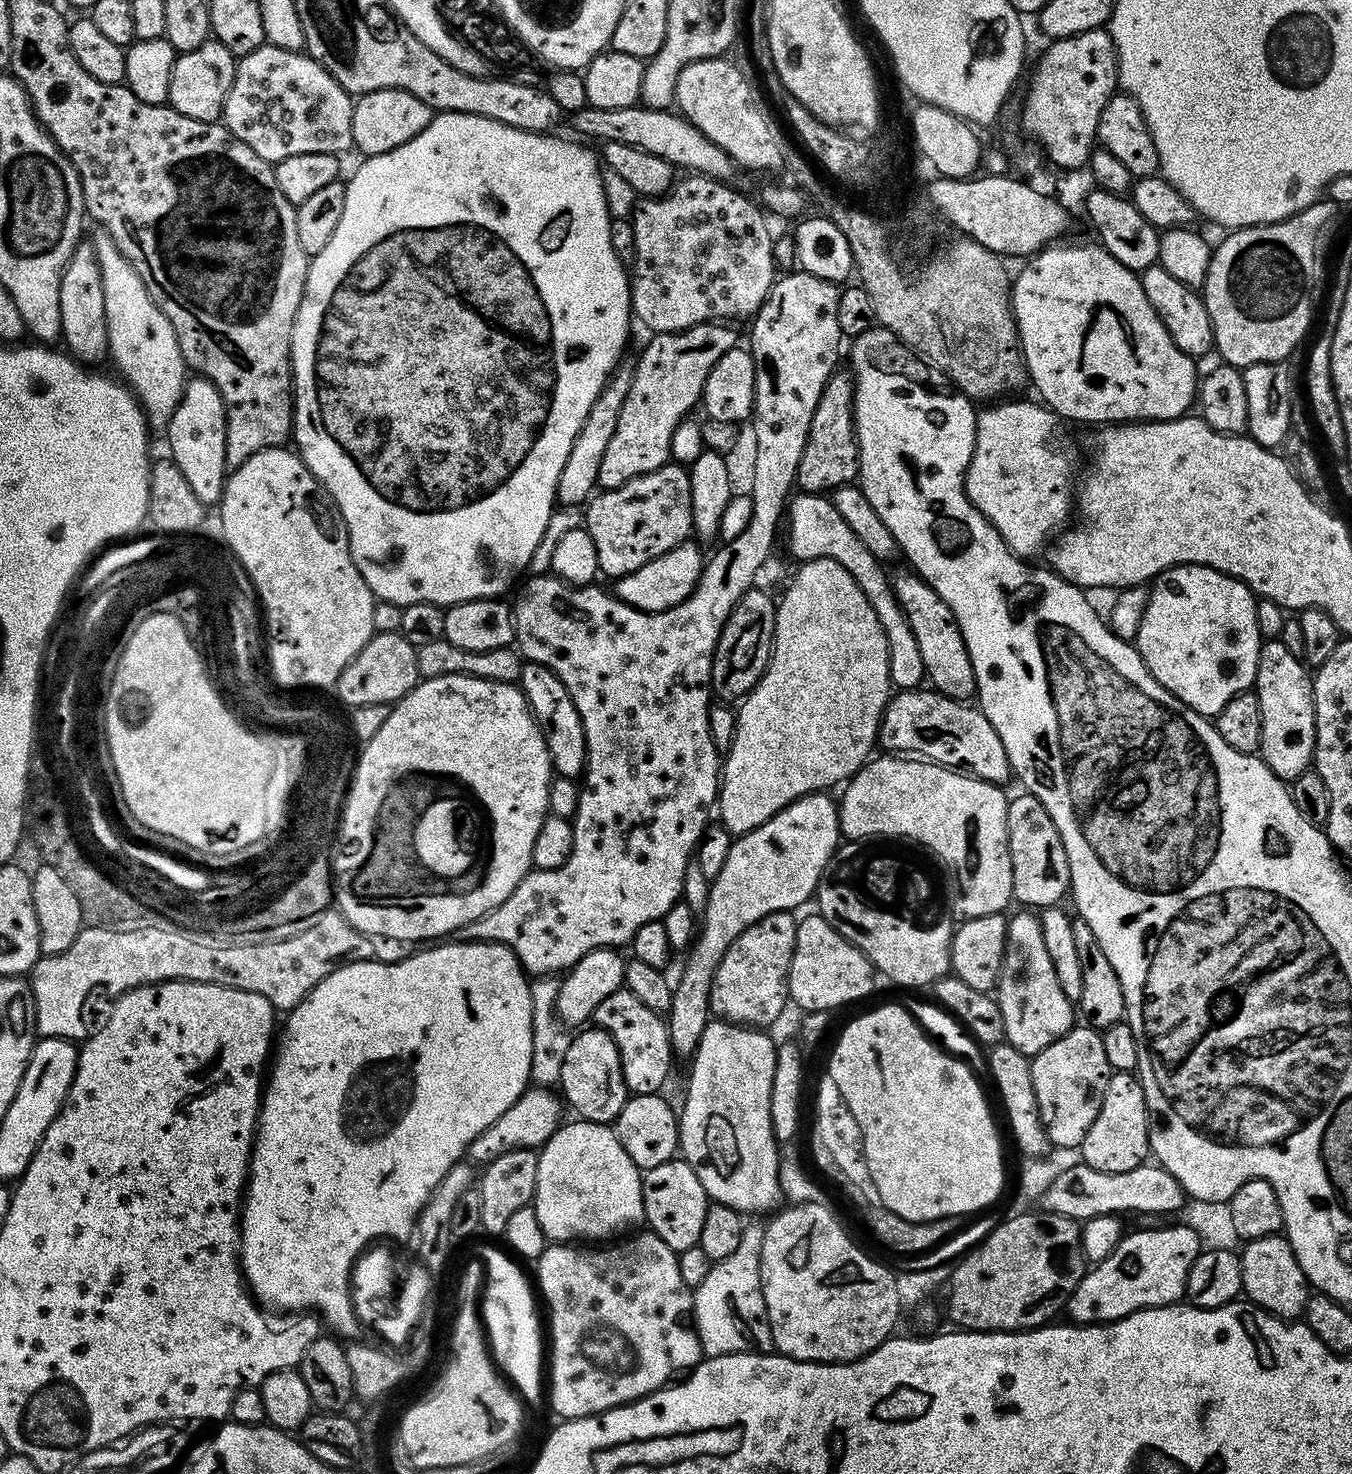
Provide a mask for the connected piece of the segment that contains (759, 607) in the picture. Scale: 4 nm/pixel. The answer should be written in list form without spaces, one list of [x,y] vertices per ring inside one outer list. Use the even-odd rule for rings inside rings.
[[[760,586],[752,587],[730,610],[730,618],[724,624],[716,643],[712,659],[711,695],[720,702],[739,702],[751,692],[772,661],[772,649],[776,639],[776,605]]]

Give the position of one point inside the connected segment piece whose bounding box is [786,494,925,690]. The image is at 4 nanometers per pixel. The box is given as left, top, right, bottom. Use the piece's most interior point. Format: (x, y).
(815, 528)

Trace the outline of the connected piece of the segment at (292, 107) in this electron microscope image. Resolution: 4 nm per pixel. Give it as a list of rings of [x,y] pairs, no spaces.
[[[264,43],[258,50],[239,57],[234,86],[230,86],[230,94],[226,94],[222,123],[258,158],[273,166],[281,164],[294,154],[334,154],[340,156],[344,152],[352,152],[352,127],[354,126],[354,97],[332,77],[326,69],[312,56],[303,51],[291,52],[278,46]]]

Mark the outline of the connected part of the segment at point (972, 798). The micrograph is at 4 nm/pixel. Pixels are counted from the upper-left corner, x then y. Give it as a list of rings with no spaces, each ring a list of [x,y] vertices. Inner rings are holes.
[[[880,754],[869,759],[868,763],[856,771],[856,775],[843,785],[844,797],[839,797],[838,807],[840,809],[840,830],[849,841],[864,842],[867,836],[905,836],[908,840],[917,840],[920,844],[925,844],[932,852],[937,852],[946,863],[952,867],[952,872],[956,875],[956,884],[960,887],[960,893],[950,904],[950,911],[953,917],[961,921],[970,918],[982,918],[986,914],[995,912],[1003,913],[1007,904],[1013,903],[1012,899],[1012,867],[1010,866],[1010,850],[1008,849],[1008,827],[1006,826],[1006,814],[1008,813],[1009,797],[1004,796],[1004,788],[999,784],[991,784],[985,780],[979,780],[977,776],[969,776],[963,771],[955,768],[945,768],[942,764],[933,764],[923,758],[905,758],[900,754]]]

